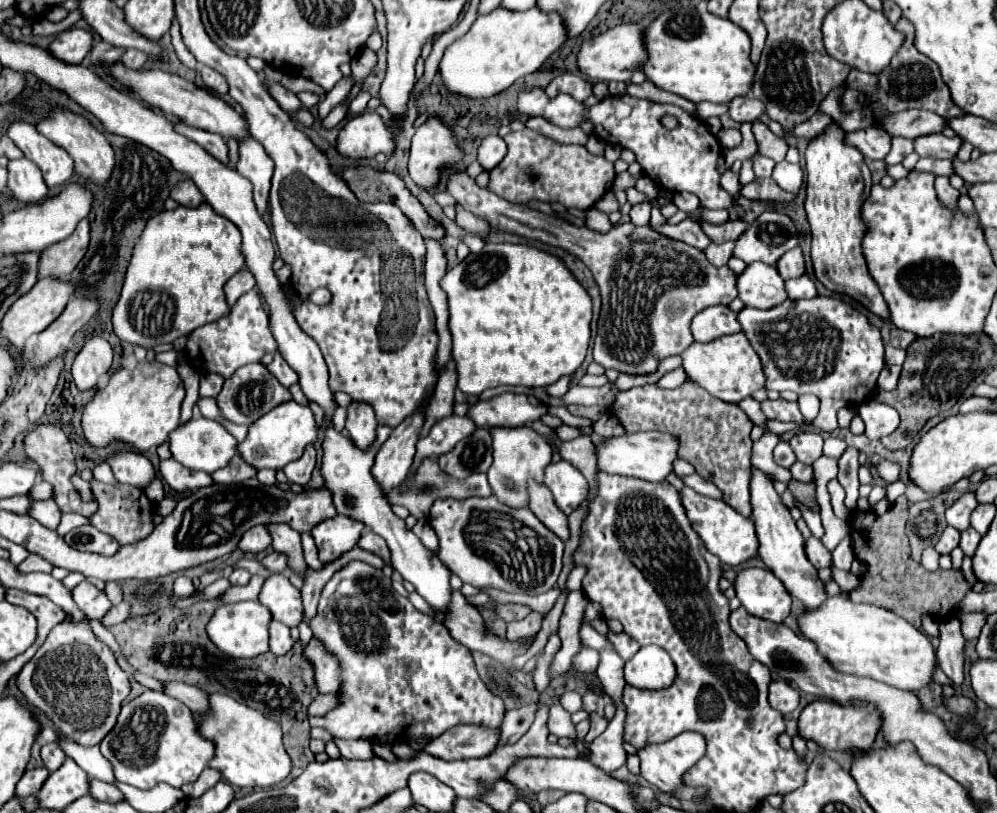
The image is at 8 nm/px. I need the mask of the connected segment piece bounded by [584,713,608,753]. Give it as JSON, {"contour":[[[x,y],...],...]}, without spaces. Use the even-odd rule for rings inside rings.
{"contour":[[[590,713],[590,715],[588,715],[588,721],[590,721],[590,731],[588,731],[586,739],[584,739],[584,753],[586,753],[588,741],[596,739],[596,737],[606,729],[606,725],[608,725],[608,721],[604,721],[604,717],[600,717],[600,715],[596,715],[596,713]]]}

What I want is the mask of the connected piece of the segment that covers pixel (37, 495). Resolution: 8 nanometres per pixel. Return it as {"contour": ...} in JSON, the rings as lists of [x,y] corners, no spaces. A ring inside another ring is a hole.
{"contour":[[[41,481],[40,483],[36,483],[33,485],[32,489],[29,491],[28,495],[33,500],[46,500],[53,498],[53,488],[52,486],[46,482]]]}

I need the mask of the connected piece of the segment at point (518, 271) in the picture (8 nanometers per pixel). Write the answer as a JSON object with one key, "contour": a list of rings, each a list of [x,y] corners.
{"contour":[[[486,243],[484,249],[474,255],[470,253],[464,261],[460,261],[456,267],[452,267],[444,279],[442,287],[448,295],[448,311],[450,311],[450,333],[452,333],[452,357],[456,361],[458,369],[458,387],[466,395],[480,395],[484,389],[498,387],[498,385],[526,385],[526,387],[546,387],[558,381],[562,375],[572,375],[584,361],[588,341],[590,341],[590,321],[592,321],[592,299],[586,293],[586,289],[580,285],[580,281],[574,277],[574,273],[564,265],[564,261],[552,253],[546,253],[542,249],[536,249],[532,245],[520,245],[520,243]]]}

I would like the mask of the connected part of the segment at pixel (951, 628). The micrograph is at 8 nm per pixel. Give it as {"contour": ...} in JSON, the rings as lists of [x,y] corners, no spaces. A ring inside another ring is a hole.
{"contour":[[[956,617],[942,619],[938,623],[938,661],[940,669],[954,681],[954,685],[962,685],[964,679],[964,645],[966,639],[960,631],[960,621]]]}

